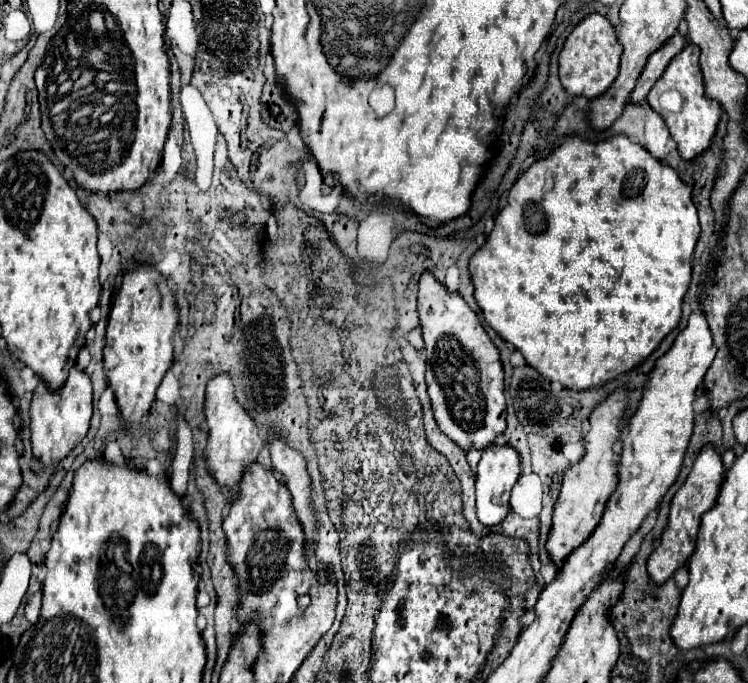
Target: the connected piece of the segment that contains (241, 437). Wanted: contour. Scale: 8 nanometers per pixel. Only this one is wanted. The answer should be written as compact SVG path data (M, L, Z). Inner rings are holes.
M215 376L207 384L207 400L205 400L205 420L209 426L209 438L205 446L205 462L209 474L217 478L217 484L227 490L227 502L233 502L239 494L239 482L245 470L257 460L259 450L263 448L263 438L259 428L251 420L251 416L241 408L233 394L233 382L229 376Z

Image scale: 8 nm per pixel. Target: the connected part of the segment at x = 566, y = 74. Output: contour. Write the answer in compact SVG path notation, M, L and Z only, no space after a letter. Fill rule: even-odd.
M601 14L587 16L565 40L565 46L559 54L559 76L563 88L571 96L585 96L589 100L601 96L617 78L619 74L619 58L621 58L621 44L617 40L615 28L609 20Z

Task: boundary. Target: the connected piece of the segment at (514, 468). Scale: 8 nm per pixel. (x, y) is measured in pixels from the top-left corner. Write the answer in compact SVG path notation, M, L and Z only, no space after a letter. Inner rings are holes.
M495 444L483 452L481 462L477 466L477 520L485 528L493 528L501 524L503 518L507 516L509 494L515 482L519 480L519 472L521 472L521 462L519 462L519 454L515 448Z

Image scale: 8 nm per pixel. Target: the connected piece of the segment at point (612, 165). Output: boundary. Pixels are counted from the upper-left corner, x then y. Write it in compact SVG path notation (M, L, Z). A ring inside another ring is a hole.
M577 136L555 148L545 160L537 160L527 168L519 182L513 184L507 206L495 218L495 228L481 250L471 258L471 276L475 284L475 300L483 312L485 322L505 340L511 342L527 360L529 366L539 370L541 376L561 382L567 390L589 390L601 386L619 374L633 370L641 364L659 342L677 326L681 318L681 302L691 282L691 256L699 238L697 208L691 200L691 188L683 184L673 168L653 158L641 144L631 142L627 136L605 142L585 142Z

